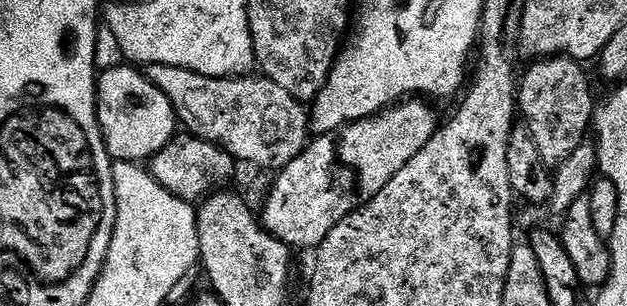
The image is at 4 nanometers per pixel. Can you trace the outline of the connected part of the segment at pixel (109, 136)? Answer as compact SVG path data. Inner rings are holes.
M134 66L126 68L110 68L98 76L98 121L106 149L111 160L115 162L146 162L179 131L180 121L174 114L172 102L160 94L160 90L147 78L145 71Z

